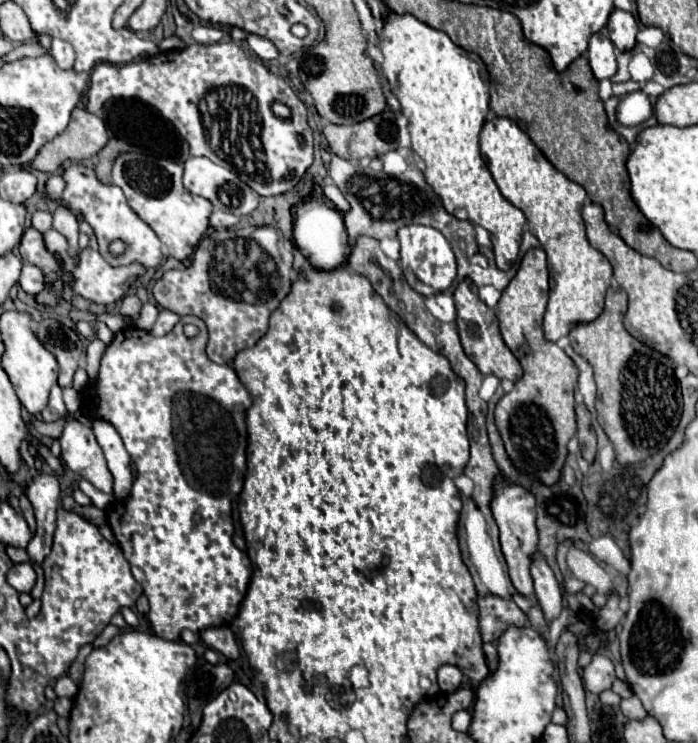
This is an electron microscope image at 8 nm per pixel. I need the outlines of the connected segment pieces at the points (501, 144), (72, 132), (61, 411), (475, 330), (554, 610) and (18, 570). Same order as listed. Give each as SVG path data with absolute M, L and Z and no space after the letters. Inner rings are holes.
M491 115L485 121L485 125L481 129L481 155L501 191L501 195L525 213L529 231L539 239L539 243L543 245L543 249L547 253L549 303L547 303L547 311L545 311L545 319L543 319L543 331L545 331L545 339L557 341L559 337L567 335L577 323L589 323L595 317L599 317L599 313L603 311L603 303L605 303L605 291L613 277L613 269L611 269L611 263L607 261L607 257L603 257L603 253L599 253L595 247L591 247L585 237L581 209L583 209L587 193L581 185L577 185L575 181L567 179L561 171L557 171L549 163L549 159L535 147L535 143L529 139L529 135L523 129L519 129L519 125L515 121L507 119L507 117Z
M77 107L71 113L67 129L39 151L39 157L35 157L31 167L37 171L55 173L67 159L83 161L95 157L107 141L109 135L103 119L87 113L83 107Z
M55 385L55 387L51 389L51 395L49 395L49 403L47 403L47 407L43 409L41 417L43 417L45 421L57 421L57 419L59 419L59 417L63 417L65 413L67 413L67 407L63 405L61 387L59 387L59 385Z
M463 279L457 285L453 297L455 297L455 307L457 307L457 321L455 321L457 323L457 333L461 337L461 345L463 345L463 351L467 353L467 357L479 367L479 371L483 375L497 375L499 379L517 381L523 375L523 369L521 369L517 357L505 345L505 341L499 333L499 321L497 321L495 313L475 293L473 281Z
M535 553L531 559L531 577L545 617L555 619L561 613L561 587L541 553Z
M19 563L13 565L7 573L7 581L9 585L13 585L19 593L29 593L35 585L35 571L31 567L31 563Z

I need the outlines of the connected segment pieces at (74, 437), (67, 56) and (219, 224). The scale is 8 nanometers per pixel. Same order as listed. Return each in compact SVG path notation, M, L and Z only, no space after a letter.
M69 421L61 435L61 461L95 485L103 493L113 493L113 475L107 469L103 451L95 441L93 429L79 421Z
M53 39L51 41L51 55L61 69L71 69L73 67L75 49L71 47L71 43L67 43L63 39Z
M213 211L211 215L211 227L213 229L225 229L225 227L231 227L235 225L239 219L231 213L223 213L223 211Z

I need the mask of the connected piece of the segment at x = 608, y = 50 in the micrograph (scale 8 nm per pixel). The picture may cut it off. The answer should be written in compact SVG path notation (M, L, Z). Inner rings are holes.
M597 31L589 37L589 63L595 73L595 77L601 79L611 79L617 71L617 61L615 61L615 45L609 39L607 31Z

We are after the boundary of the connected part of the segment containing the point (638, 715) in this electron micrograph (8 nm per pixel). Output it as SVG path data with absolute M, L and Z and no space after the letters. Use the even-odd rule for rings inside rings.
M637 697L631 699L623 699L621 701L621 713L629 719L629 721L643 721L647 717L647 711L643 709L641 701Z

